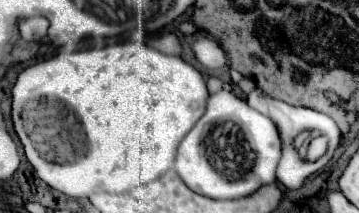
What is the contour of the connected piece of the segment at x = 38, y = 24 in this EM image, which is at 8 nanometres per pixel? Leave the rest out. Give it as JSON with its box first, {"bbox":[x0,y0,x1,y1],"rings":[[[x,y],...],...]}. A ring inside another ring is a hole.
{"bbox":[20,17,48,41],"rings":[[[32,17],[32,19],[24,19],[20,23],[20,35],[26,41],[40,41],[48,31],[48,21],[42,17]]]}

